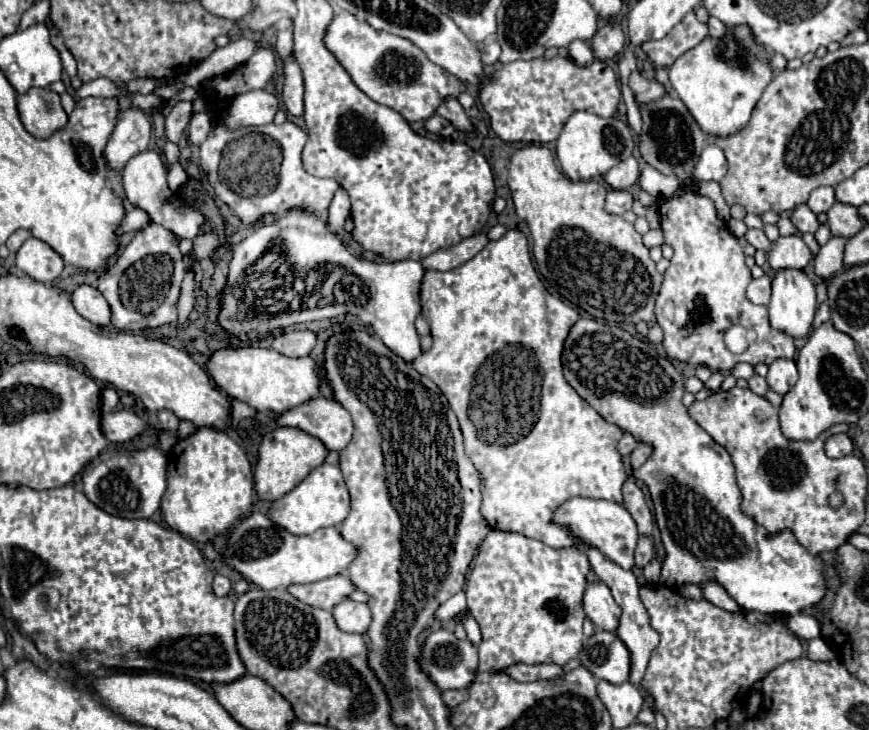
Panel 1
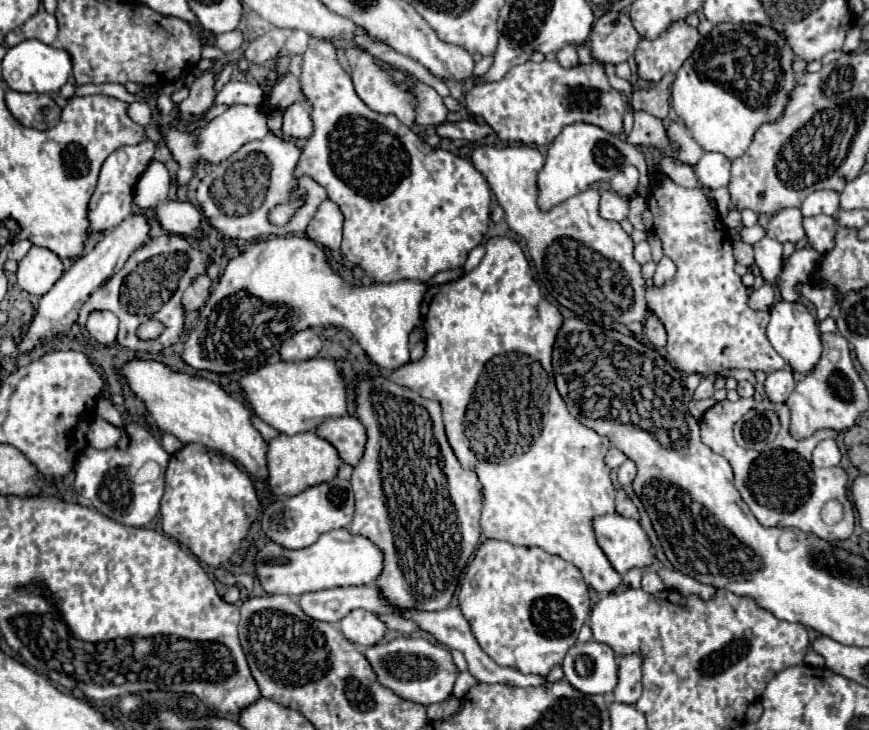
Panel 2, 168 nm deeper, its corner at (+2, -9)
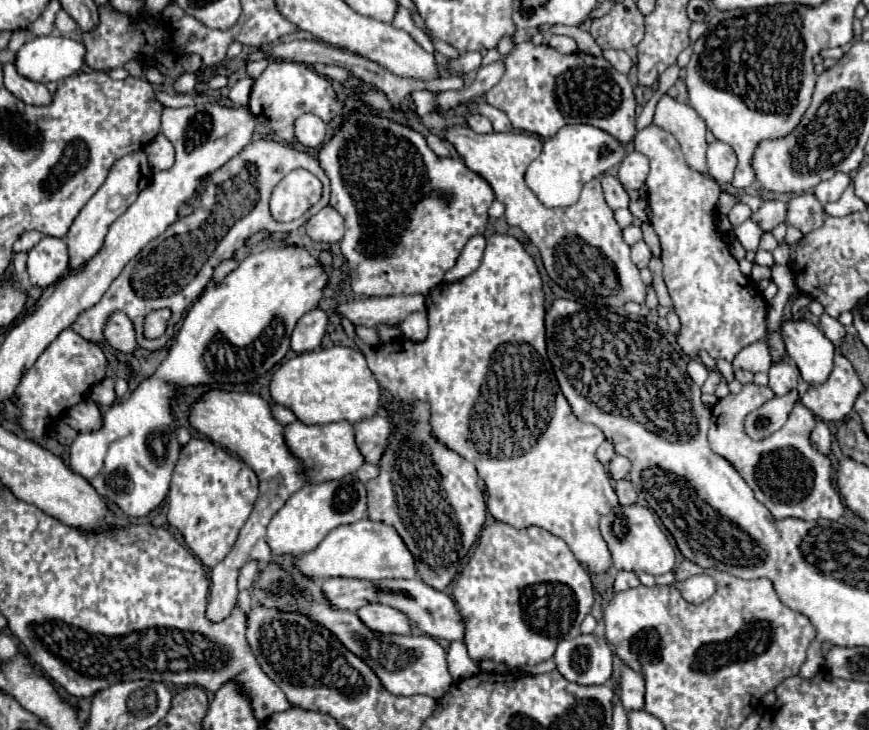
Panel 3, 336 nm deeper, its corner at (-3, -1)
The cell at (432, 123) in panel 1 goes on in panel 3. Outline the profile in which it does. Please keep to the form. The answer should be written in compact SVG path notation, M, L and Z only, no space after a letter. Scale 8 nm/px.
M480 113L470 115L470 117L468 117L468 125L470 125L476 133L492 133L492 131L494 131L494 129L492 129L492 123L490 123L484 115L480 115Z

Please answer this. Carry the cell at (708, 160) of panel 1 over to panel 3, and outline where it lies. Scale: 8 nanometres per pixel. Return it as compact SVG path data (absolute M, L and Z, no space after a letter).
M714 141L708 147L708 171L710 177L714 177L720 185L730 183L736 169L736 153L730 149L730 145L722 141Z

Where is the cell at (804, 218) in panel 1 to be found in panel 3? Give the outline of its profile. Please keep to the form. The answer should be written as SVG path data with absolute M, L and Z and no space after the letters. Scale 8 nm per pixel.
M762 201L760 209L752 213L752 219L764 229L772 231L786 217L786 205L782 201Z

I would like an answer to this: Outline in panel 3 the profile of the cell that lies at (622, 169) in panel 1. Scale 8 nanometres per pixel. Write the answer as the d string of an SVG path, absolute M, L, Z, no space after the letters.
M630 153L626 159L620 163L618 179L624 185L626 191L630 189L640 189L648 177L648 159L642 153Z

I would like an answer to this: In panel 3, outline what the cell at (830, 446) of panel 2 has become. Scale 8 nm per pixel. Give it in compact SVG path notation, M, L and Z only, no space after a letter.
M816 421L816 427L810 433L810 443L814 449L818 449L820 453L828 455L830 453L830 441L832 441L832 433L826 427L824 421Z

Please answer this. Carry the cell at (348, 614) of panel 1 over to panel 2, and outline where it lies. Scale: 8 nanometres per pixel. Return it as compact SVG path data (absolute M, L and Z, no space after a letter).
M355 609L353 613L345 615L339 621L339 629L357 647L369 647L373 643L379 643L387 631L387 627L365 609Z

